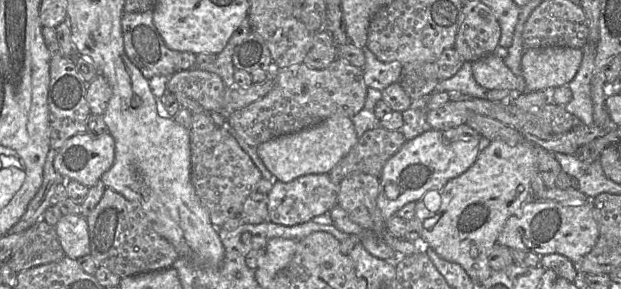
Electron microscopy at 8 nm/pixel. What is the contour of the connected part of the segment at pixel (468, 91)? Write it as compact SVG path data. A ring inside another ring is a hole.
M465 61L460 70L451 78L439 81L434 92L458 91L465 97L489 101L500 101L510 98L516 92L509 89L486 89L481 87L473 77L472 63Z

